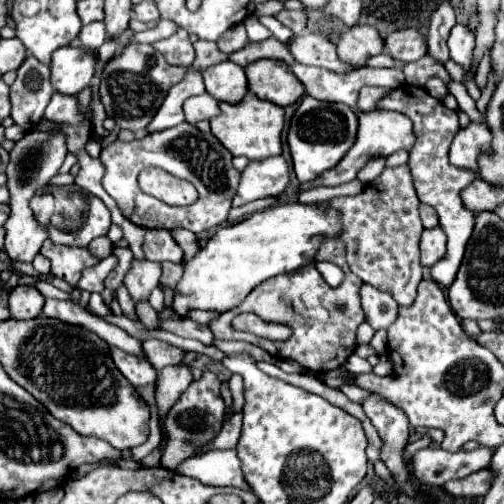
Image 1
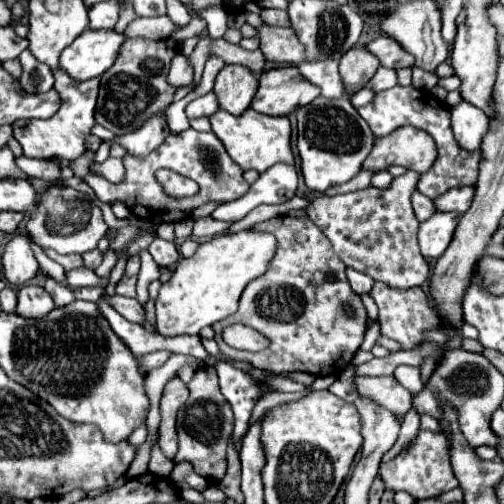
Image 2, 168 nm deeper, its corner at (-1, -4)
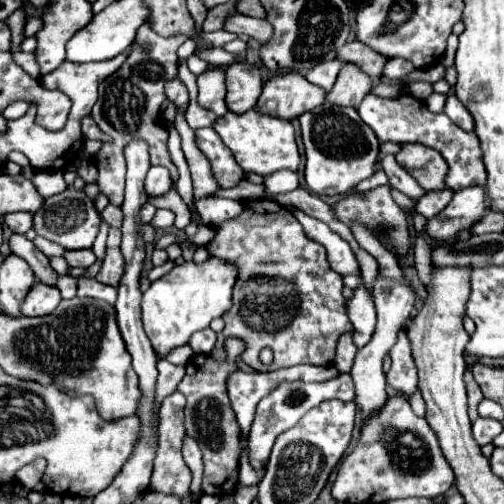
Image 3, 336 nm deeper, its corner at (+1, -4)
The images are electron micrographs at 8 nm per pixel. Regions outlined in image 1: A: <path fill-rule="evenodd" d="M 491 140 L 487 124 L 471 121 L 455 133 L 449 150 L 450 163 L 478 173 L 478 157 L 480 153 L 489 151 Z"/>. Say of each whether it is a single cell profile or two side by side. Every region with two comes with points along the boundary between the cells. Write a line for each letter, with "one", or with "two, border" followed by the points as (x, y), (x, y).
A: one

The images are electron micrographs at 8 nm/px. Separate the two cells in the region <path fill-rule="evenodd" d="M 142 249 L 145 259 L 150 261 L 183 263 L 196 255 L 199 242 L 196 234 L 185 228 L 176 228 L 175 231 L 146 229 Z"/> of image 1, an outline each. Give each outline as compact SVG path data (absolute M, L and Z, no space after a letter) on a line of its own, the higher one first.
M176 228L175 231L170 231L170 235L182 248L184 252L183 260L191 260L192 256L196 255L199 249L199 242L195 233L185 228Z
M146 229L142 249L145 259L150 261L183 263L184 252L168 230Z

